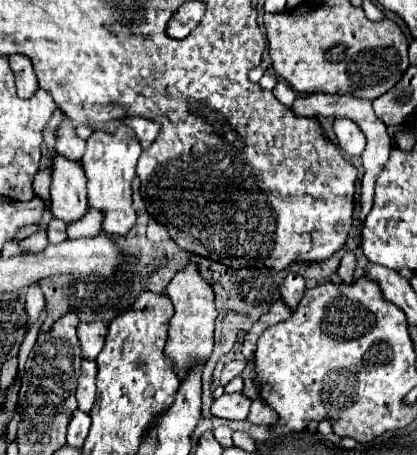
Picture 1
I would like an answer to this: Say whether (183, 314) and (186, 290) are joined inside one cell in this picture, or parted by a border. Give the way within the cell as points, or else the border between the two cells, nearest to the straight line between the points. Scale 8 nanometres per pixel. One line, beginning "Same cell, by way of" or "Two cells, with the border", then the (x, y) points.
Same cell, by way of (186, 307)

